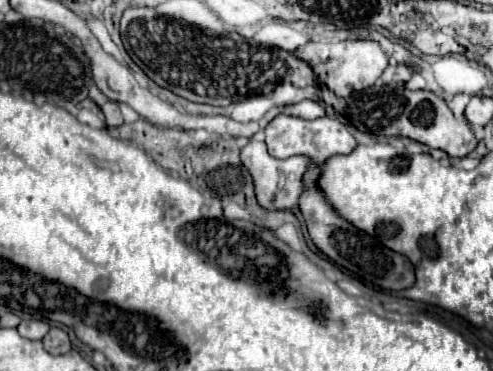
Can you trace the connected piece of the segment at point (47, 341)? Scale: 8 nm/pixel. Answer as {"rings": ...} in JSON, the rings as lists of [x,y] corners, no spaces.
{"rings":[[[51,328],[41,342],[49,354],[67,354],[71,350],[69,336],[61,328]]]}

